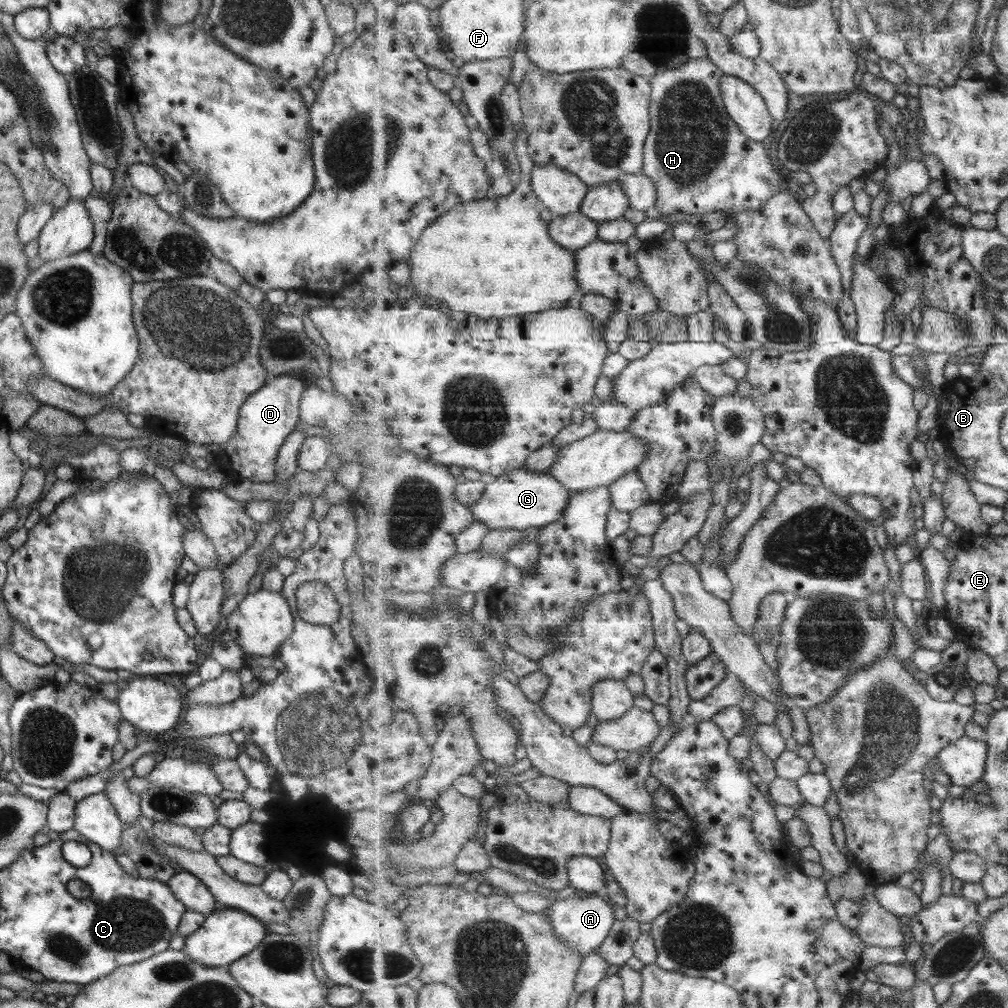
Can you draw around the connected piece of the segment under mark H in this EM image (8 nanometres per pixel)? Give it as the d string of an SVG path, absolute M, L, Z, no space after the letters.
M707 56L696 60L688 59L686 63L678 68L657 72L650 80L651 84L653 84L652 105L650 106L652 129L644 146L645 170L643 173L651 178L656 186L658 199L654 206L654 212L658 214L677 214L678 212L684 212L685 214L709 214L710 212L719 211L735 216L746 210L761 210L770 198L779 194L787 185L787 181L784 179L784 172L776 165L773 155L768 150L765 150L760 142L749 138L727 112L723 94L720 90L720 82L723 77L724 71L721 70L721 67L716 66L711 61L711 58Z

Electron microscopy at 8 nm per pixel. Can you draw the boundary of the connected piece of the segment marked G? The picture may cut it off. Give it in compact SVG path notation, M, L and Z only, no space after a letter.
M525 468L509 471L502 477L487 483L485 496L471 511L479 523L485 523L491 531L496 529L533 530L559 521L569 506L572 492L549 472L531 471Z

